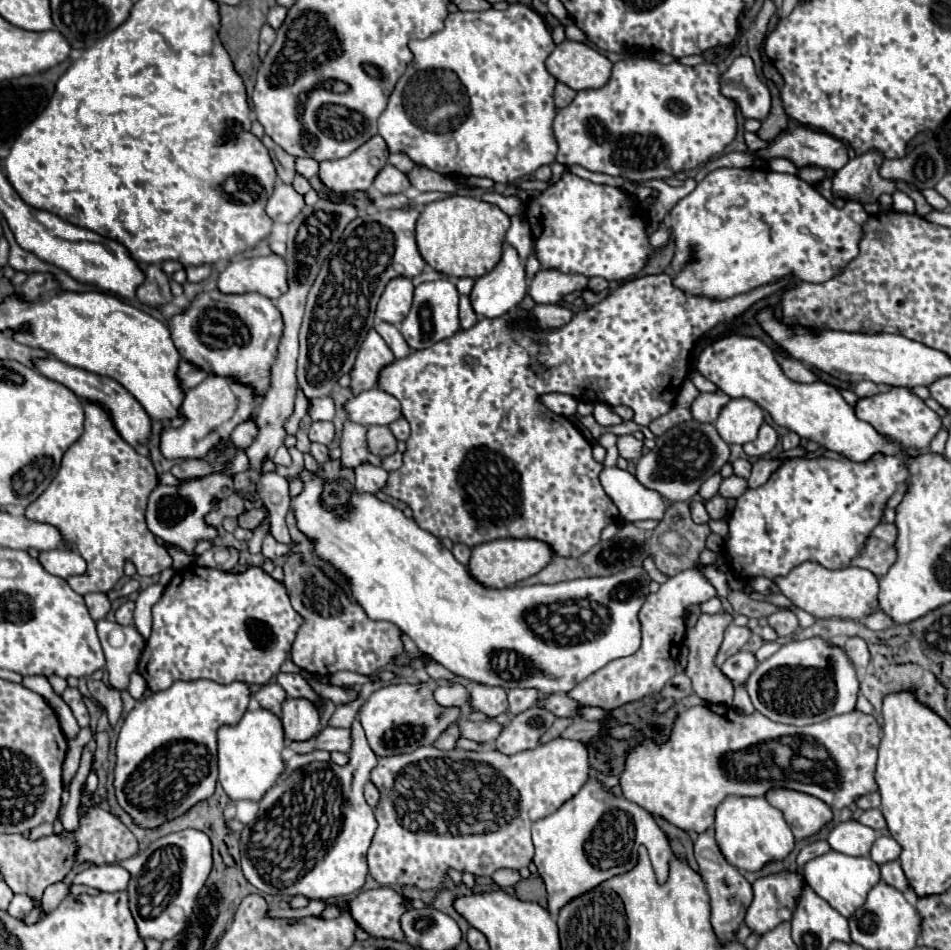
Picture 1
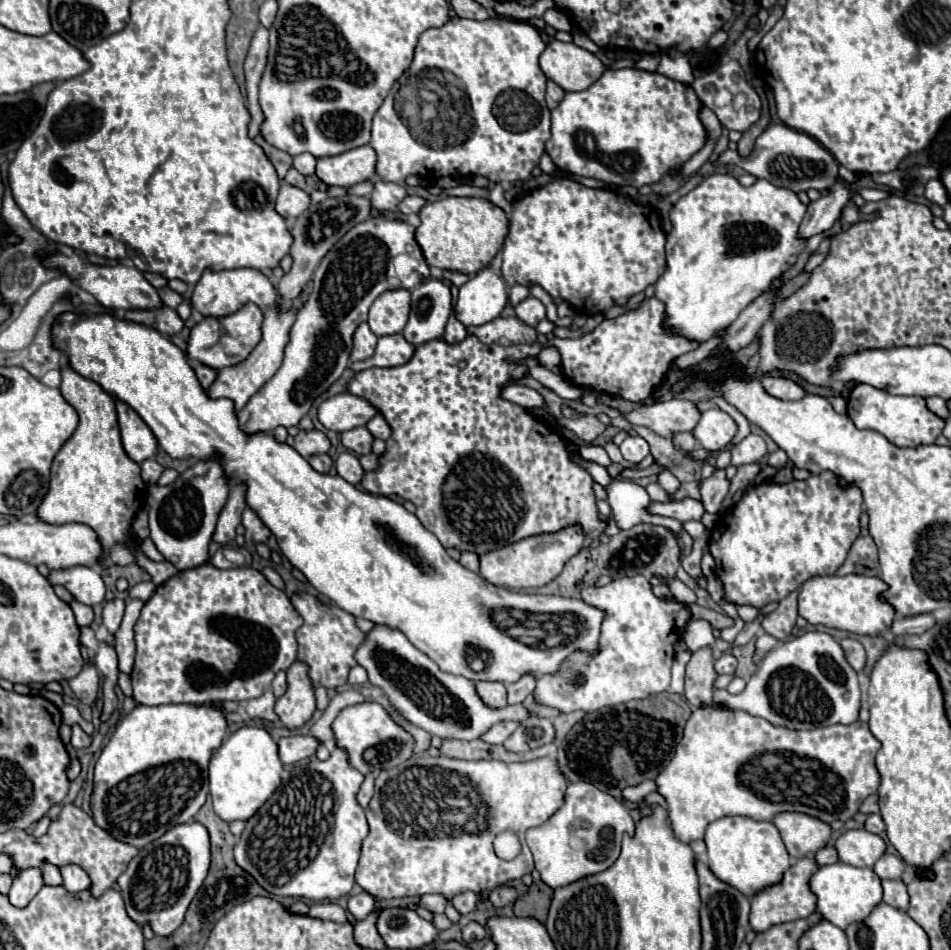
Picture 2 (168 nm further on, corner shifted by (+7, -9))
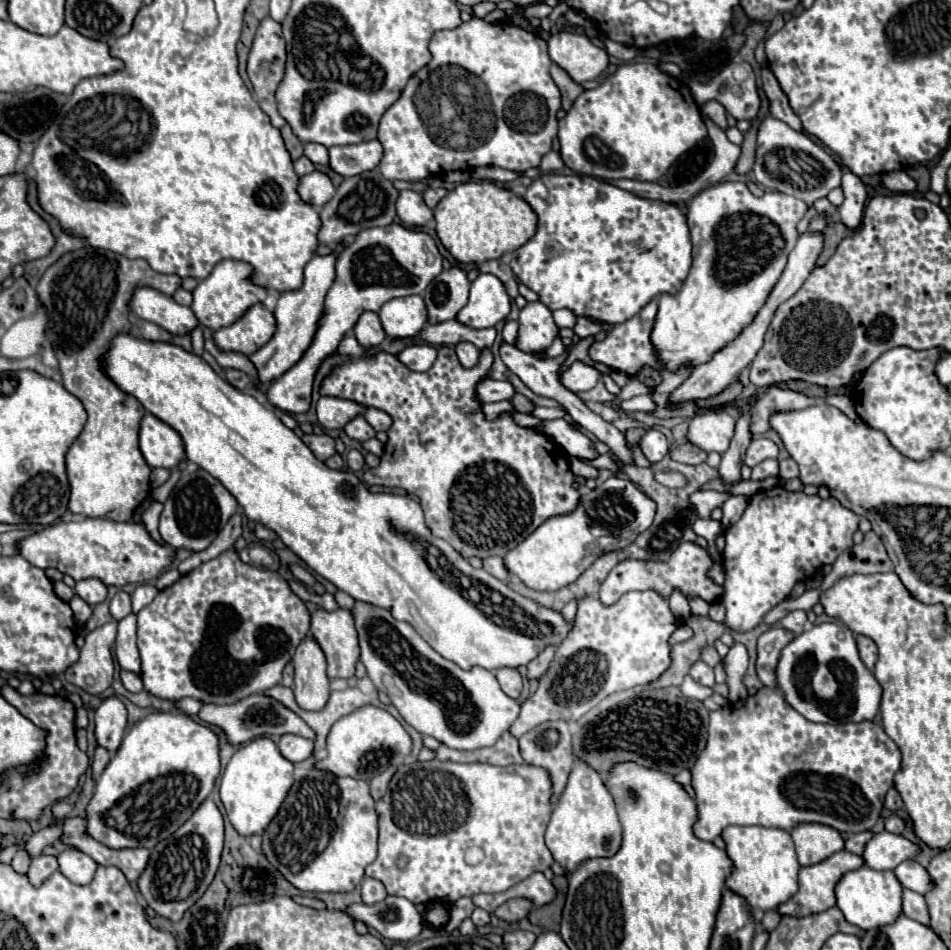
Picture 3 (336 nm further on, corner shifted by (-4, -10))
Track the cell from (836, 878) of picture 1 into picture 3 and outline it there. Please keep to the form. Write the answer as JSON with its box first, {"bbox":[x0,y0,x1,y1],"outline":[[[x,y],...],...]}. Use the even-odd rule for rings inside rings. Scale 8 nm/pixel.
{"bbox":[835,865,903,931],"outline":[[[863,865],[839,879],[839,883],[835,885],[835,897],[843,917],[861,931],[869,931],[897,919],[897,915],[901,913],[901,889],[903,885],[897,881],[893,871],[875,871]]]}

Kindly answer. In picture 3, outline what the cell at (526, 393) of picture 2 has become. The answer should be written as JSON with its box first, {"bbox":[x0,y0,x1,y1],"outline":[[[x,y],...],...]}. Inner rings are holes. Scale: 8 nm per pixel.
{"bbox":[477,379,515,403],"outline":[[[487,379],[477,387],[477,395],[483,403],[495,403],[495,401],[511,401],[515,395],[515,387],[509,381],[495,381]]]}

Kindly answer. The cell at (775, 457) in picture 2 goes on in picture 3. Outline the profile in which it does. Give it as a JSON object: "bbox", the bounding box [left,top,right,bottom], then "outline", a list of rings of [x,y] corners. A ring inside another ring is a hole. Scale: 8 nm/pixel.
{"bbox":[779,457,799,479],"outline":[[[789,457],[789,459],[783,459],[781,463],[781,469],[779,469],[779,477],[781,479],[795,479],[795,477],[799,477],[799,467],[797,467],[797,463]]]}

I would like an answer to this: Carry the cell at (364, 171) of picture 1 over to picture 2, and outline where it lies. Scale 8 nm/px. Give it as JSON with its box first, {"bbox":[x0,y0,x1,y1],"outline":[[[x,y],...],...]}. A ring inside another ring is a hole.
{"bbox":[316,146,376,188],"outline":[[[370,146],[346,150],[334,158],[320,158],[316,164],[316,176],[328,186],[350,188],[362,180],[376,176],[376,152]]]}

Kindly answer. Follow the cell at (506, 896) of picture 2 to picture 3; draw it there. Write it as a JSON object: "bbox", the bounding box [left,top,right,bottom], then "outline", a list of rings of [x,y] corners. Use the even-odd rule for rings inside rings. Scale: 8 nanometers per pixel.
{"bbox":[495,897,531,923],"outline":[[[517,897],[517,899],[509,899],[507,903],[503,903],[495,911],[495,915],[499,919],[505,919],[509,923],[515,923],[515,921],[527,917],[529,915],[529,909],[531,909],[531,901],[529,899],[523,899],[523,897]]]}

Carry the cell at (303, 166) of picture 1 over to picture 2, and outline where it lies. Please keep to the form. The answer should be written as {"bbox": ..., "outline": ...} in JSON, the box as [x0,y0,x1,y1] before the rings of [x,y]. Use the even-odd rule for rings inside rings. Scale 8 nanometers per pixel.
{"bbox":[294,154,316,176],"outline":[[[298,154],[294,156],[294,168],[304,174],[304,176],[310,176],[314,174],[314,168],[316,168],[316,158],[312,154]]]}

